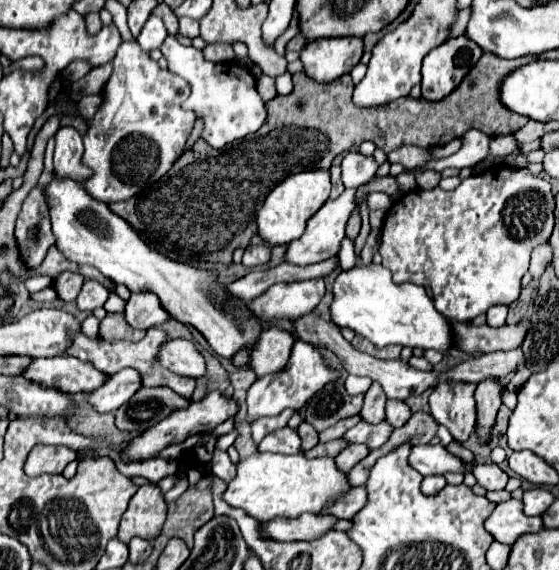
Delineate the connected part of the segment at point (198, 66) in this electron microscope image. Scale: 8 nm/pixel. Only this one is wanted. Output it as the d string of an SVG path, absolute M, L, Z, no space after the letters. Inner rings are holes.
M168 36L160 50L162 56L168 60L168 70L190 84L192 94L182 106L186 110L192 110L196 114L196 120L204 120L200 138L208 146L220 150L226 144L232 144L234 140L260 130L262 122L266 120L266 102L256 90L256 80L250 68L238 62L208 62L200 50L196 50L194 46L182 46L174 36Z

